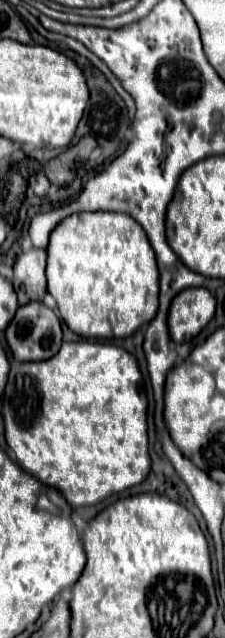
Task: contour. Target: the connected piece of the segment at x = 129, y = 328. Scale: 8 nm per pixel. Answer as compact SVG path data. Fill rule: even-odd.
M74 213L70 217L66 217L64 221L60 221L54 231L50 233L50 241L46 247L46 287L48 293L56 299L56 307L58 313L62 317L62 321L68 325L70 331L82 335L82 337L104 337L104 339L120 339L120 337L128 337L132 335L140 325L148 323L158 309L158 269L156 269L156 259L154 259L154 251L148 243L148 237L144 233L144 229L130 217L124 213Z

